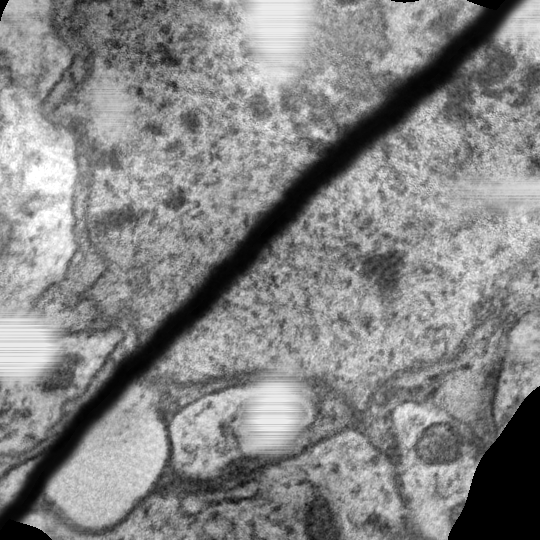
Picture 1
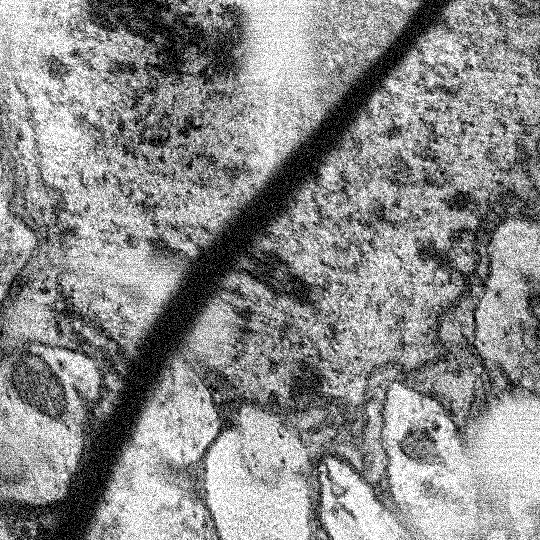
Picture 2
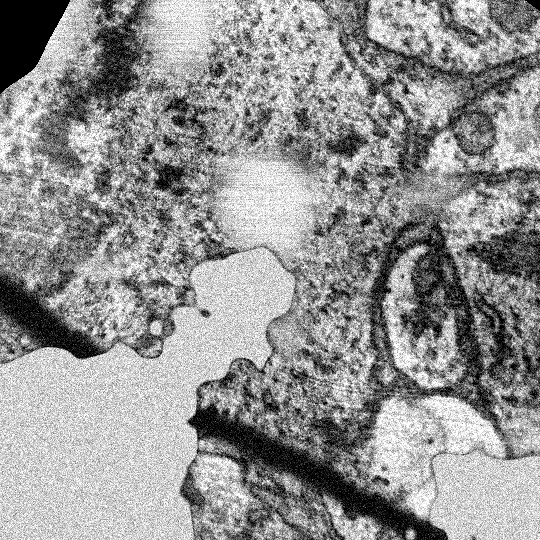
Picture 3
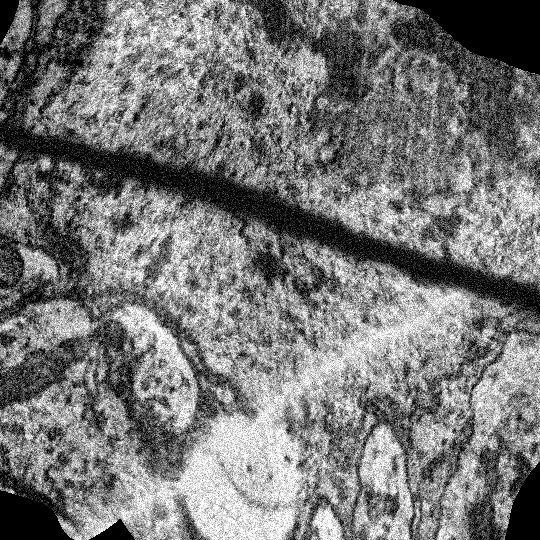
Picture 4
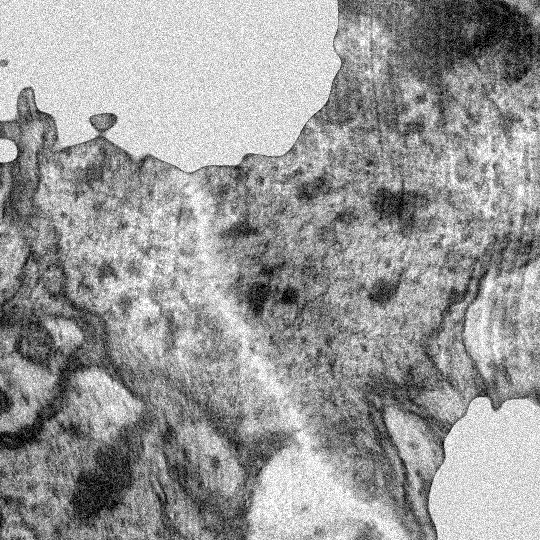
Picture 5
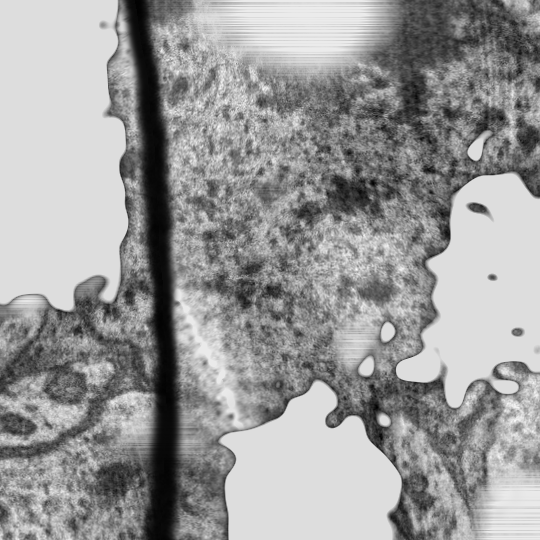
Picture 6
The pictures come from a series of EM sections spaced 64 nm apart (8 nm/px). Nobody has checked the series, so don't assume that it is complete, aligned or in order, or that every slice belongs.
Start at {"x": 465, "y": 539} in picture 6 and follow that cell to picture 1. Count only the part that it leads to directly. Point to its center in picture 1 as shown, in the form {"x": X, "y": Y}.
{"x": 25, "y": 404}

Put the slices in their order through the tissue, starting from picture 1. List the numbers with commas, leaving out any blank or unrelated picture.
1, 2, 3, 4, 5, 6

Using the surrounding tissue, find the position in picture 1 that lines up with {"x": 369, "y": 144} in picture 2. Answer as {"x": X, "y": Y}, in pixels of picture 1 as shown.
{"x": 206, "y": 145}

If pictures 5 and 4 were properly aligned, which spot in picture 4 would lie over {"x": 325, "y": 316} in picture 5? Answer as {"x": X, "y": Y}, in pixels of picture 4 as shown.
{"x": 341, "y": 330}

